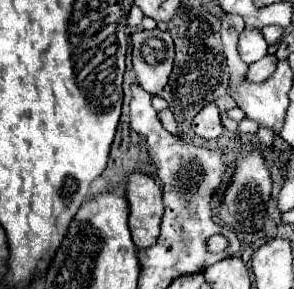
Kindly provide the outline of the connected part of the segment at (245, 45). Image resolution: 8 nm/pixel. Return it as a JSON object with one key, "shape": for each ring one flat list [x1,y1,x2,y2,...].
{"shape":[[245,27,245,31,239,35,239,55,247,65,251,65,257,59,263,59,267,55,267,43,265,43,261,31,251,31]]}

